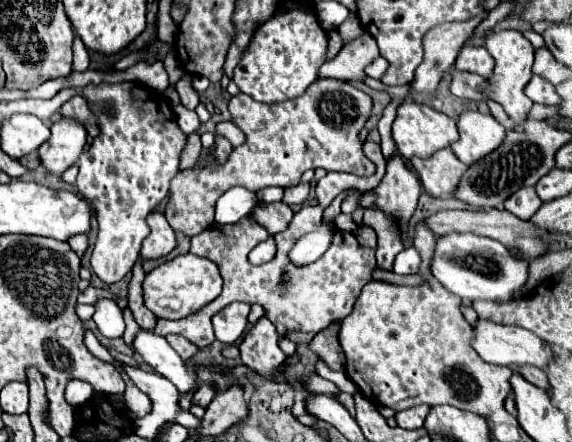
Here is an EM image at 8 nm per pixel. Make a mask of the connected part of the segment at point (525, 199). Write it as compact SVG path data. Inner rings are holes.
M522 188L520 192L516 192L516 196L510 196L504 202L504 208L508 212L512 212L514 216L518 216L520 220L530 220L532 214L542 206L540 198L536 196L534 188Z

